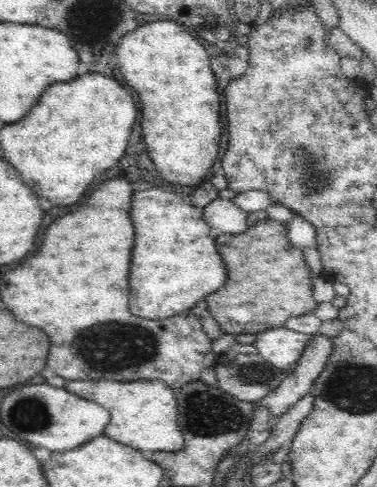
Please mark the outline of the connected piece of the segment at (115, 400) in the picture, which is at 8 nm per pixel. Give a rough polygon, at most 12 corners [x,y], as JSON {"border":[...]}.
{"border":[[64,380],[109,411],[103,434],[142,452],[185,446],[162,380]]}

